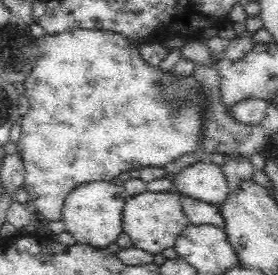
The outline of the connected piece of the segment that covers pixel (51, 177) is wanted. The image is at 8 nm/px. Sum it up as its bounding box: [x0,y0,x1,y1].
[16,28,206,221]

